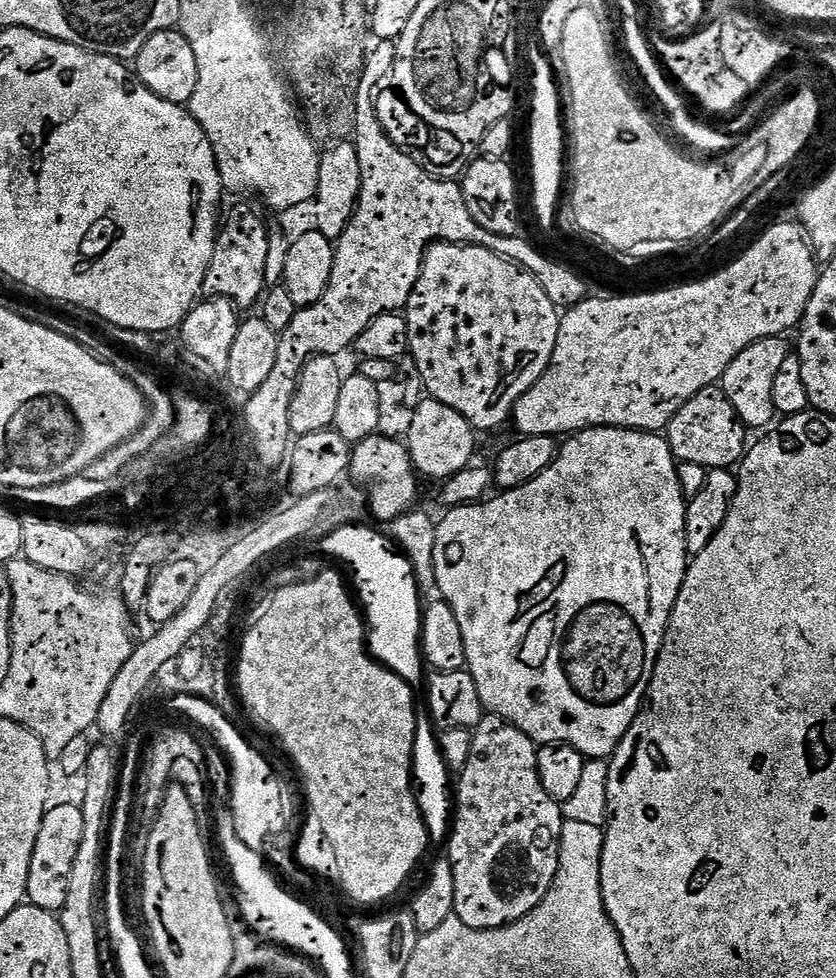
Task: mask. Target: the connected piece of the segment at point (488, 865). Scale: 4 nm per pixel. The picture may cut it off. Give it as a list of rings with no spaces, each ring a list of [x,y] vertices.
[[[491,714],[485,715],[480,725],[472,732],[472,745],[470,746],[470,758],[464,768],[459,769],[460,785],[454,788],[454,806],[460,812],[460,823],[447,837],[448,852],[446,859],[452,864],[454,874],[454,916],[466,926],[477,928],[485,932],[487,928],[505,928],[507,924],[518,922],[526,914],[534,911],[546,898],[554,878],[558,874],[558,862],[560,861],[560,843],[562,842],[562,830],[564,829],[564,809],[550,794],[546,794],[546,786],[542,786],[542,778],[538,774],[538,745],[529,738],[525,732],[518,730],[508,720]]]

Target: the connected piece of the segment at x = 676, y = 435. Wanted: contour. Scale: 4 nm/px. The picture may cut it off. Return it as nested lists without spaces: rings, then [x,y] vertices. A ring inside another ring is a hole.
[[[719,386],[694,394],[694,398],[690,398],[690,402],[686,402],[686,406],[674,414],[666,429],[666,439],[680,464],[698,462],[698,466],[709,470],[731,469],[739,465],[750,444],[747,435],[749,433],[730,404],[730,398],[726,398],[724,389]]]

